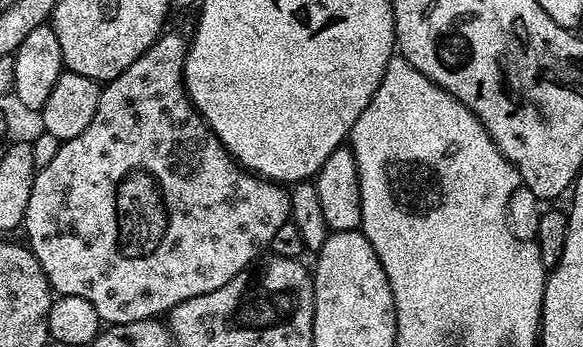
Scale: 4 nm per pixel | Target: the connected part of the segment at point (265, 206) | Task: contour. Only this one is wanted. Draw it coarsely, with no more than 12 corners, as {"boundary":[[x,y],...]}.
{"boundary":[[161,33],[36,170],[22,233],[105,326],[218,291],[290,221]]}

